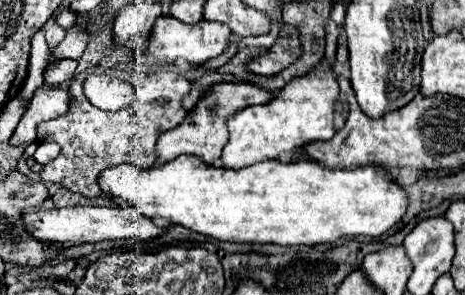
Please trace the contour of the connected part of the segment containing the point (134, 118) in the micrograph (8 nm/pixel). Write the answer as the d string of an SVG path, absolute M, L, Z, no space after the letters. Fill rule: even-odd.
M137 67L133 69L121 69L121 75L125 81L129 81L137 97L131 105L127 105L121 111L101 111L93 107L85 95L83 95L83 81L89 73L97 73L99 69L87 69L71 79L69 93L71 93L71 103L69 111L57 119L49 119L49 123L39 123L37 125L37 139L41 143L55 141L61 147L61 153L45 165L41 171L41 179L49 183L59 183L67 187L69 191L81 193L85 197L105 197L103 191L97 185L97 177L105 167L115 167L119 163L133 163L137 167L155 167L157 155L155 155L155 143L157 137L171 129L177 127L185 119L183 111L183 97L189 91L189 81L173 71L155 71L155 73L145 73ZM165 97L169 99L167 105L157 107L151 105L155 99ZM161 129L161 131L159 131Z

